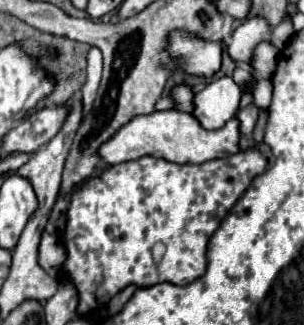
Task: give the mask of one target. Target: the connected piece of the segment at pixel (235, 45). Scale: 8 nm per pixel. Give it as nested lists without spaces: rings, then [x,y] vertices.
[[[247,18],[235,32],[233,32],[233,40],[229,44],[229,56],[235,62],[251,62],[253,50],[255,46],[263,40],[263,36],[269,32],[269,24],[265,24],[265,20],[261,18]]]

